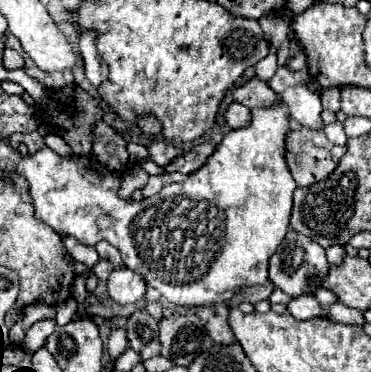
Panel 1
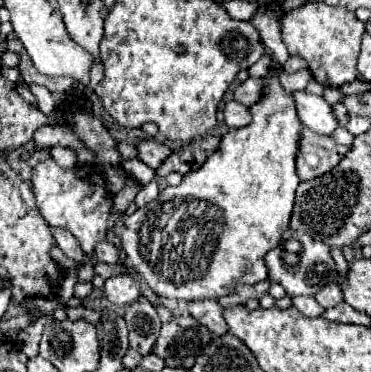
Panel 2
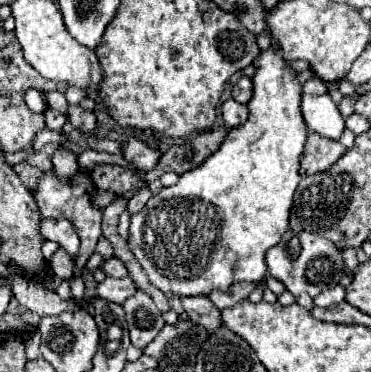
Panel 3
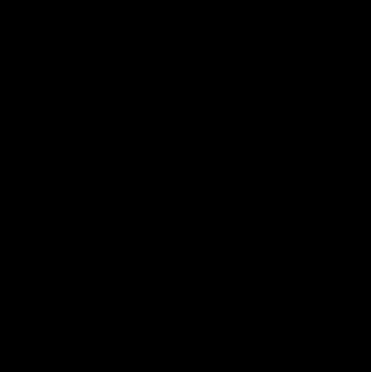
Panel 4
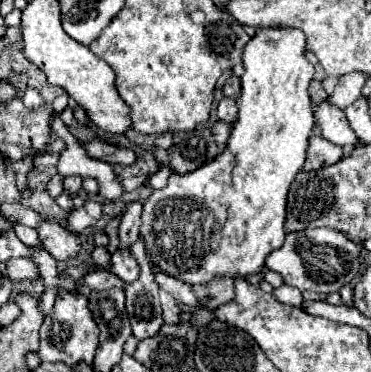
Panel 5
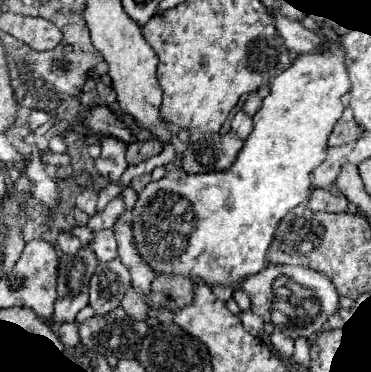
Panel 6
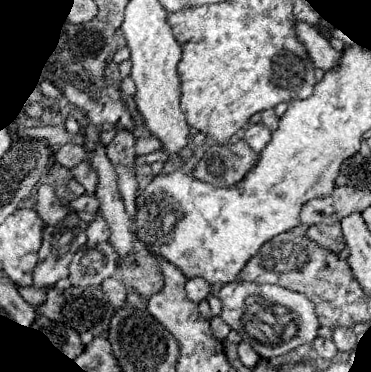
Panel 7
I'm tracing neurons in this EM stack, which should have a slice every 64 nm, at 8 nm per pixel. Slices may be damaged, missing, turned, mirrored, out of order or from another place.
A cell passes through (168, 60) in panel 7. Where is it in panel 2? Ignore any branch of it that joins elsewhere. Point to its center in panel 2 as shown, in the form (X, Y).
(54, 53)

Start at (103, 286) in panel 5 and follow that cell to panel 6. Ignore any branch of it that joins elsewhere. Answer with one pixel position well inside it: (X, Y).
(70, 245)

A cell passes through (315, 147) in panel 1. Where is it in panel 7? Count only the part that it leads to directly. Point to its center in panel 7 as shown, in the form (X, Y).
(328, 237)

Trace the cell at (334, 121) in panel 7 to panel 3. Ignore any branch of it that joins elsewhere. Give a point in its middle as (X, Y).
(212, 230)

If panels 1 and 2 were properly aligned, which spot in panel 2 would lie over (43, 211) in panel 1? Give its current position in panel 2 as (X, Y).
(41, 214)

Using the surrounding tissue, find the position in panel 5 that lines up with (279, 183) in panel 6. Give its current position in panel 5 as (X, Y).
(277, 155)

